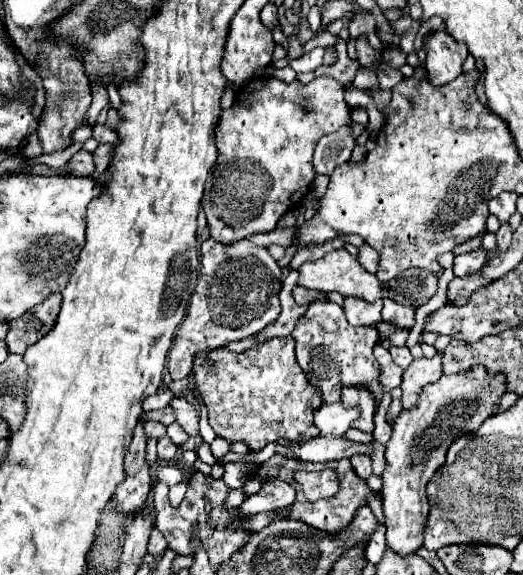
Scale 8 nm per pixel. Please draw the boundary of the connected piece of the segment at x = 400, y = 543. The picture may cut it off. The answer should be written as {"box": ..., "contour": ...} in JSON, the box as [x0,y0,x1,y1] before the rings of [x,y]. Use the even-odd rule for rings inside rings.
{"box":[383,366,507,556],"contour":[[[473,366],[467,372],[459,372],[459,374],[451,374],[451,376],[441,376],[437,382],[427,384],[423,388],[423,392],[419,394],[419,400],[413,408],[403,410],[399,414],[399,418],[393,424],[393,436],[391,440],[385,444],[385,458],[387,458],[387,468],[383,472],[383,510],[385,510],[385,518],[387,518],[387,548],[393,550],[399,556],[411,556],[415,554],[421,546],[423,546],[423,528],[425,528],[425,520],[429,514],[429,502],[425,496],[425,486],[427,482],[433,478],[433,474],[437,472],[437,468],[445,462],[445,452],[449,450],[449,446],[469,434],[469,432],[477,432],[477,428],[491,416],[497,414],[497,406],[501,402],[501,396],[507,392],[507,380],[503,374],[495,374],[491,376],[487,372],[485,366]]]}

